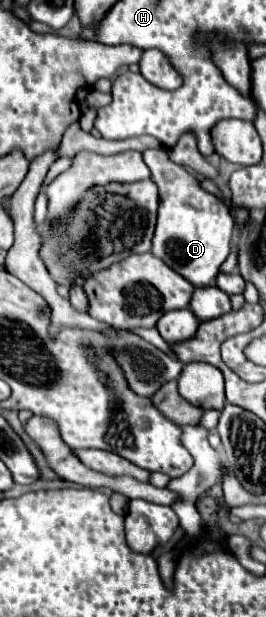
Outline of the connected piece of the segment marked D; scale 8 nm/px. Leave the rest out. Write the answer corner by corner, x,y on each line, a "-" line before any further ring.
164,148
144,150
142,158
160,190
158,224
152,240
152,254
162,258
172,270
182,274
194,286
212,284
222,262
230,254
234,218
228,206
214,194
200,188
198,178
186,172
180,164
174,164

